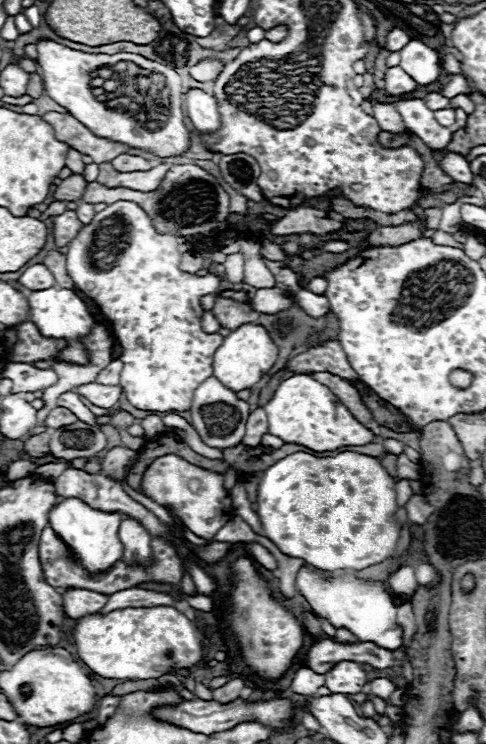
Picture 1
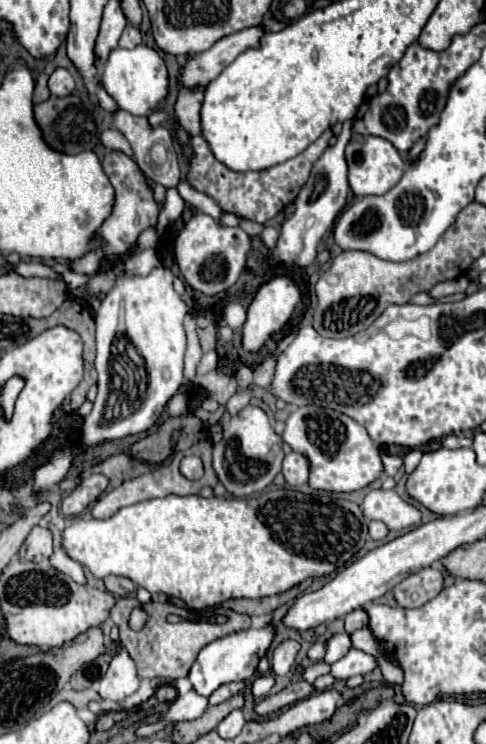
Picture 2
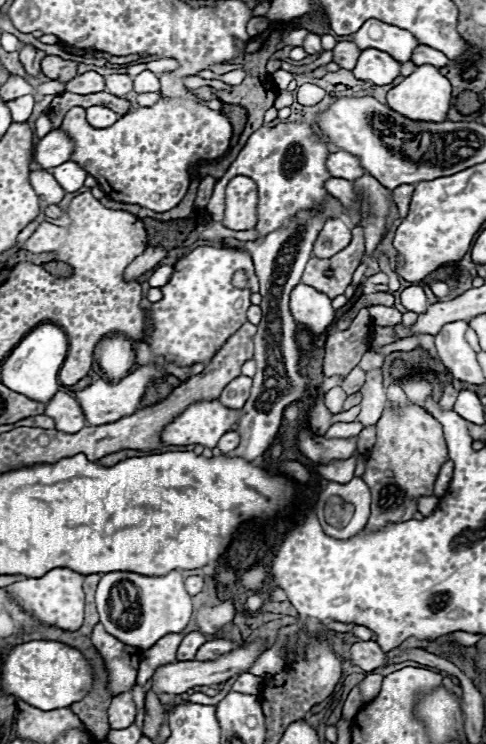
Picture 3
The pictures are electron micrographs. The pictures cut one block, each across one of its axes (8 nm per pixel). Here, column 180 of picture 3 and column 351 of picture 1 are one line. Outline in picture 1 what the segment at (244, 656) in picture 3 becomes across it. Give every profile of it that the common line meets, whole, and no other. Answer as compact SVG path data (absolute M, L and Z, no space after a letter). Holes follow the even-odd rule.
M340 662L324 676L326 676L326 688L334 694L356 694L368 682L366 672L356 662Z

